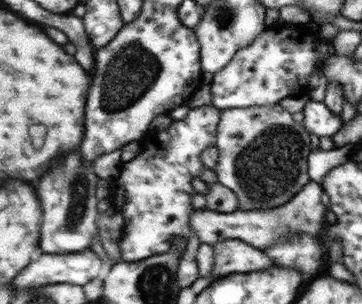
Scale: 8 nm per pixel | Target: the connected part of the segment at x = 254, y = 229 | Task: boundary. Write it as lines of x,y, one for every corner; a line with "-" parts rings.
309,181
300,192
291,197
291,200
277,207
251,211
237,209
234,212
195,210
190,213
190,228
194,230
200,244
211,245
219,240
234,239
262,250
273,245
281,235
287,233
303,232
315,235
321,229
321,225
326,223
323,215
327,208
319,200
322,193
323,190
318,183

